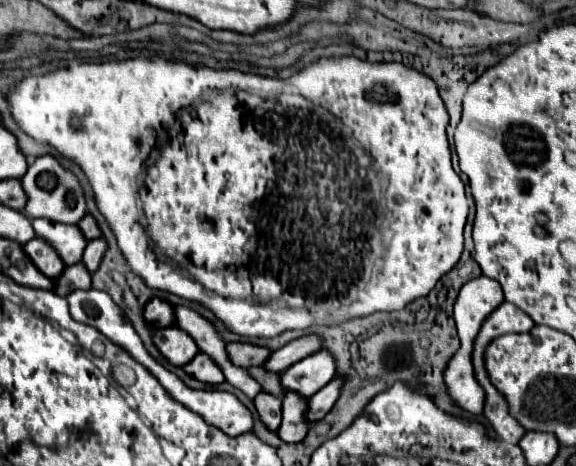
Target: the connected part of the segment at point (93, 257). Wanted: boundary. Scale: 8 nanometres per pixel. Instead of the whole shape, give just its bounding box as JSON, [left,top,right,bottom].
[82,238,104,272]

